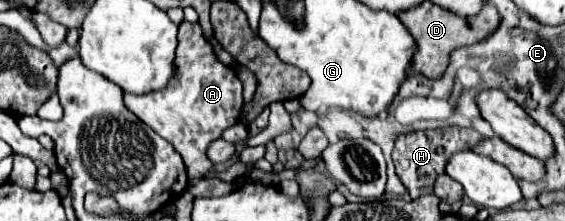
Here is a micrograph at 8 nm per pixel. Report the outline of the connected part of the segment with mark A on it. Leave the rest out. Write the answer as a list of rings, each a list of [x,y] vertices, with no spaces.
[[[182,22],[176,46],[176,78],[162,90],[132,96],[124,92],[124,104],[144,124],[148,124],[158,136],[168,140],[184,160],[188,178],[202,178],[212,170],[212,162],[206,156],[210,142],[218,140],[222,132],[240,122],[242,114],[242,84],[232,68],[218,62],[212,46],[202,36],[200,24]]]

